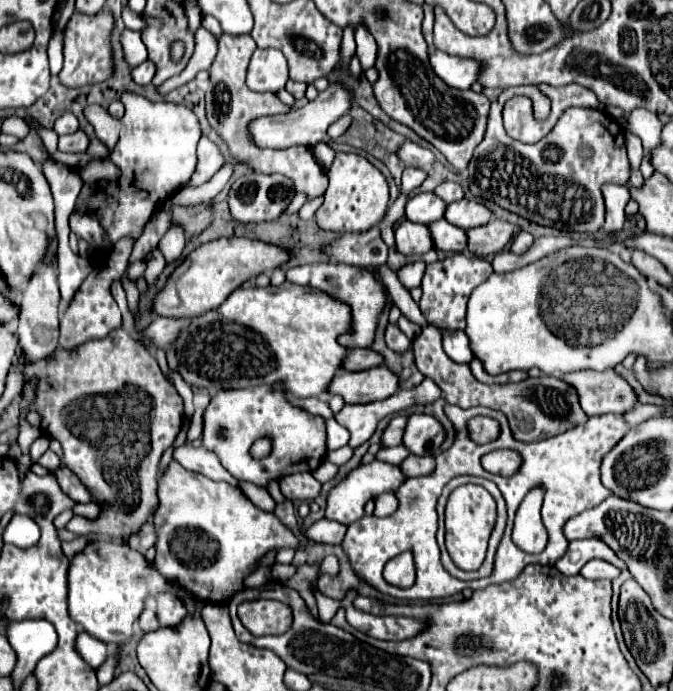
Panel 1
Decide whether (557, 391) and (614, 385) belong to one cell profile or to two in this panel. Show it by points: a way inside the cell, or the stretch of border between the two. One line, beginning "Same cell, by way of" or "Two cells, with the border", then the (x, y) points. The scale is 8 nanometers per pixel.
Two cells, with the border (557, 375), (558, 380), (567, 382), (572, 388), (576, 389), (581, 409), (583, 409), (583, 411), (588, 416)

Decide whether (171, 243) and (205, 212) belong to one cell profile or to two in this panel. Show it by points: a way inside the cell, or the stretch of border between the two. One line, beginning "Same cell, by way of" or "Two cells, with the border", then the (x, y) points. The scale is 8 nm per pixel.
Two cells, with the border (172, 223), (180, 223), (180, 226), (182, 226), (182, 228), (185, 228), (187, 239)

